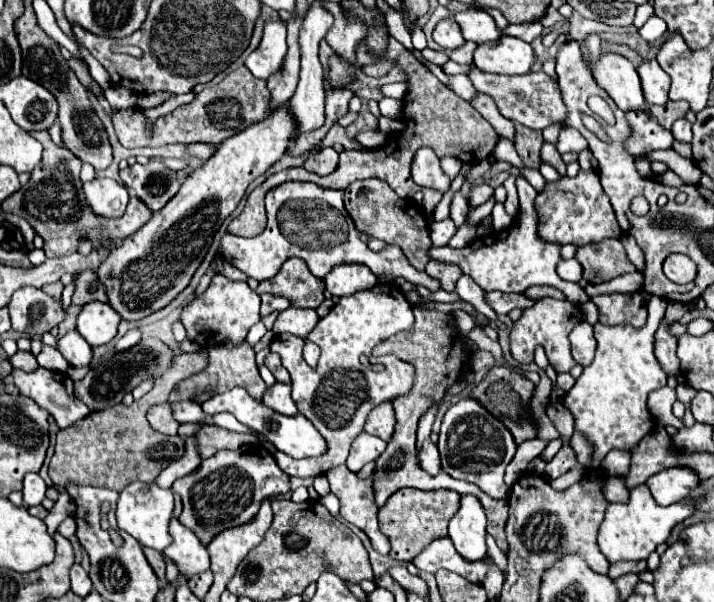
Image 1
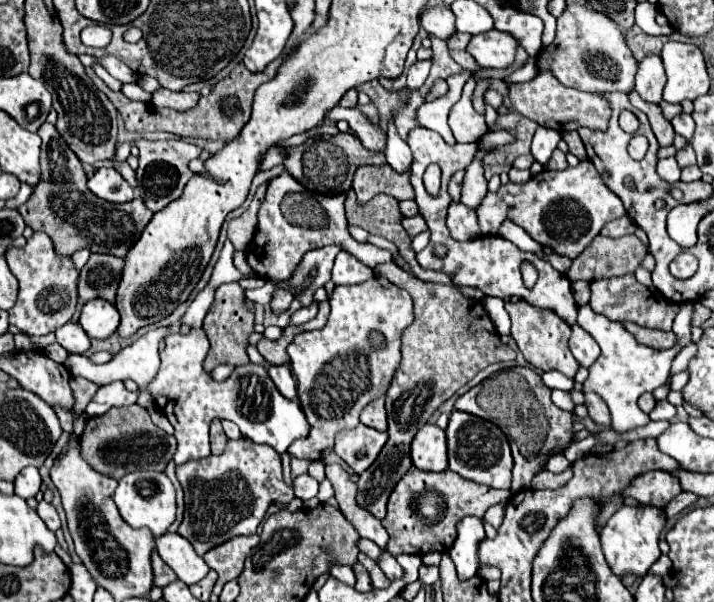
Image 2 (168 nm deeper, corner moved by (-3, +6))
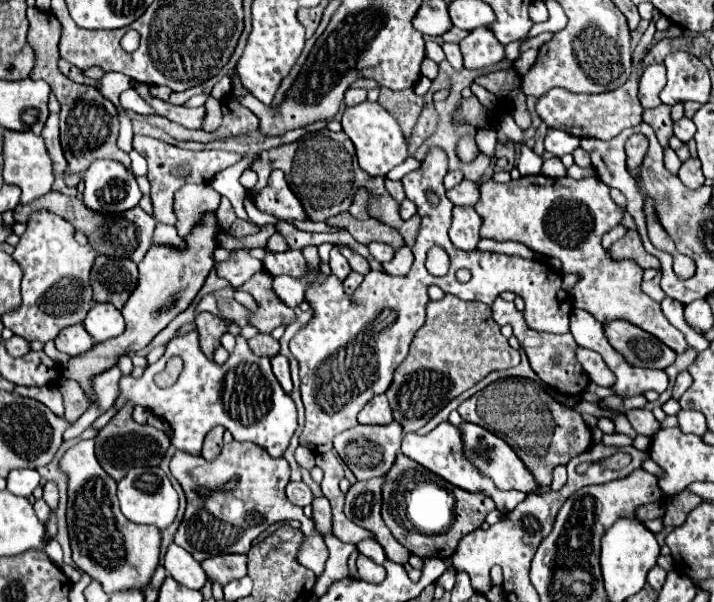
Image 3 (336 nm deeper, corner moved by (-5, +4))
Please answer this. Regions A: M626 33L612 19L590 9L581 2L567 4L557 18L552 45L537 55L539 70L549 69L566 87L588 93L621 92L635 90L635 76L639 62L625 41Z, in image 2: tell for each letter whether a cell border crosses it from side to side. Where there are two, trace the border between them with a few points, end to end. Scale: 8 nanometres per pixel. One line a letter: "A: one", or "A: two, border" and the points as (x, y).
A: one

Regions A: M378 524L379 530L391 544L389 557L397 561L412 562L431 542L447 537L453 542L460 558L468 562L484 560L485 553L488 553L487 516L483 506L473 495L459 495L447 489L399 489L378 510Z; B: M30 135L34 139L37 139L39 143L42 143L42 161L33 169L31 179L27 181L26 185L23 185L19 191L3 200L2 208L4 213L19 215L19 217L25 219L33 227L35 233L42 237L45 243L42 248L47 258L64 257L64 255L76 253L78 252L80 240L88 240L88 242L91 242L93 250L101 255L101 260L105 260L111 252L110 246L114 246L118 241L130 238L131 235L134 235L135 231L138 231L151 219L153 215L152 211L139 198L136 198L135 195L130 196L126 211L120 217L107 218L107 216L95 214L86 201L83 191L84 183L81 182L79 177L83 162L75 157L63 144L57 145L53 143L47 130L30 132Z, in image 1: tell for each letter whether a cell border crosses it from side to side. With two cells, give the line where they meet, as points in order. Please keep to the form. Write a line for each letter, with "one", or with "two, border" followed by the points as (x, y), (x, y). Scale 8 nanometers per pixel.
A: two, border (462, 495), (458, 510), (448, 521), (448, 536)
B: one

